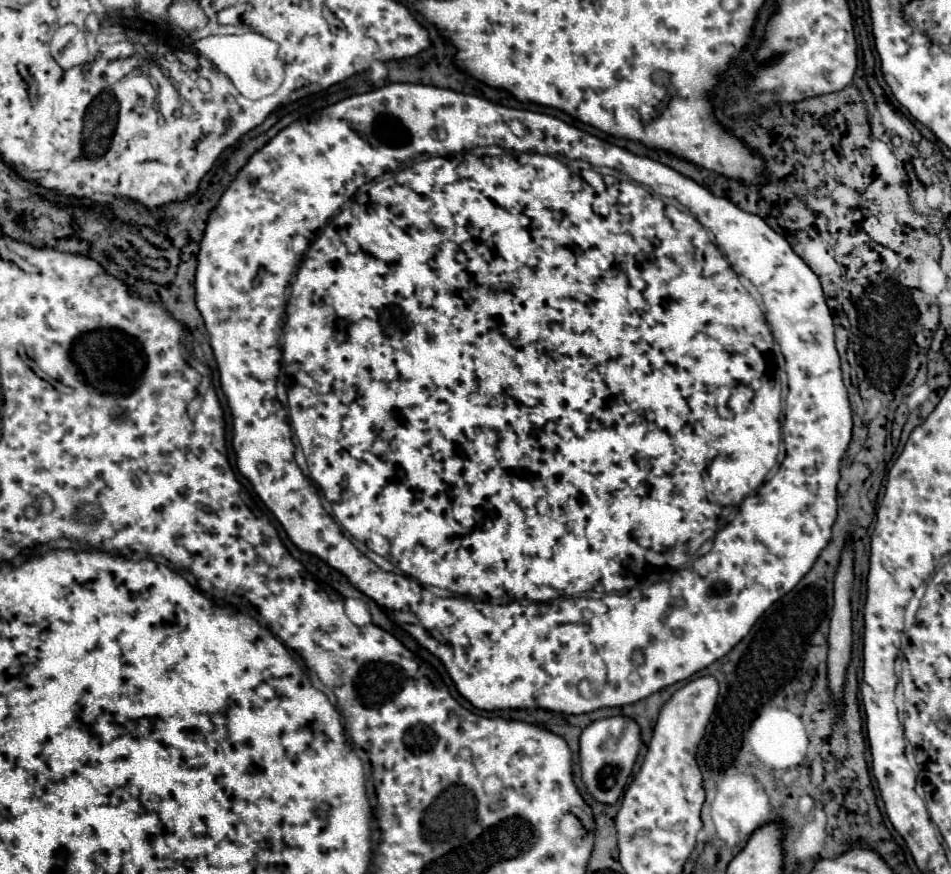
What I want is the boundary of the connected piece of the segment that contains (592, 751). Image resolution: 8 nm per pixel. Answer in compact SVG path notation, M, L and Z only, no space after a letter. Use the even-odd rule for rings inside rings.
M623 715L593 721L581 733L579 759L581 759L581 769L583 769L583 781L589 789L589 793L597 801L615 803L621 797L641 745L643 745L643 741L641 741L639 725L631 717L623 717Z

